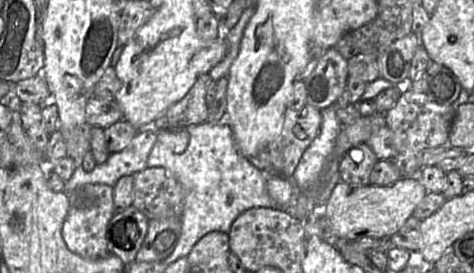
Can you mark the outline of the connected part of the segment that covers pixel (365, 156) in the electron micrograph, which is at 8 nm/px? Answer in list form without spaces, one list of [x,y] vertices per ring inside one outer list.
[[[367,143],[355,145],[340,162],[341,181],[352,185],[370,184],[370,172],[376,161],[377,157]]]

